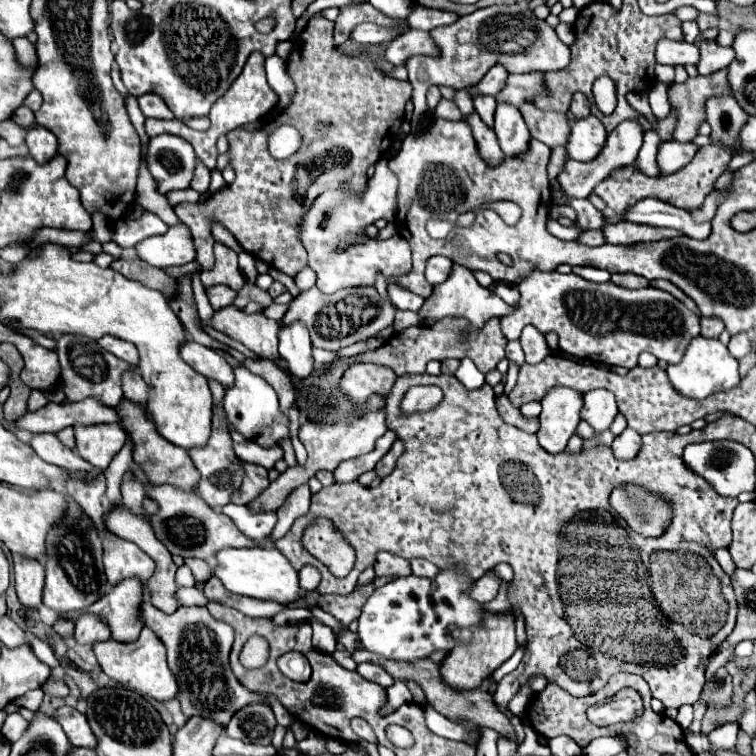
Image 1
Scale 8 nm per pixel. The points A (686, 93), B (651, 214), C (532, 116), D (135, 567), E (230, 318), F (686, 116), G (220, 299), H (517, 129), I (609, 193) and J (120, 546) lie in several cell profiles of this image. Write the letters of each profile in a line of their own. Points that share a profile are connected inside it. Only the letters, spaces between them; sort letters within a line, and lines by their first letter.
A F
B
C
D J
E
G
H
I

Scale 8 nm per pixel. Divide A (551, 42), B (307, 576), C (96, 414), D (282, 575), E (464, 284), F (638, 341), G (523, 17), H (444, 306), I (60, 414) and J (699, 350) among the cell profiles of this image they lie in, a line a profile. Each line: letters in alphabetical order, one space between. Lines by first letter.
A G
B
C I
D
E H
F
J

